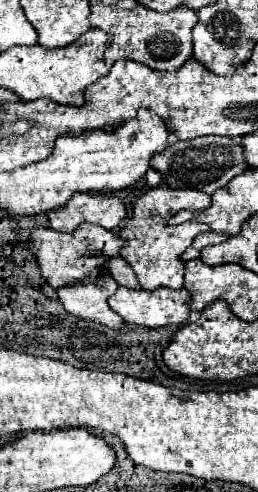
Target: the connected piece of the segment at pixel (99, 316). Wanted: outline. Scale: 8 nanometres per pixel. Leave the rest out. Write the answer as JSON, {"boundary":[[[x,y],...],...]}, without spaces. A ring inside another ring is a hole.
{"boundary":[[[102,268],[94,269],[90,277],[72,287],[58,289],[60,301],[68,313],[102,323],[110,329],[124,329],[126,323],[114,313],[108,305],[108,297],[114,295],[118,283],[110,277],[110,273]]]}

